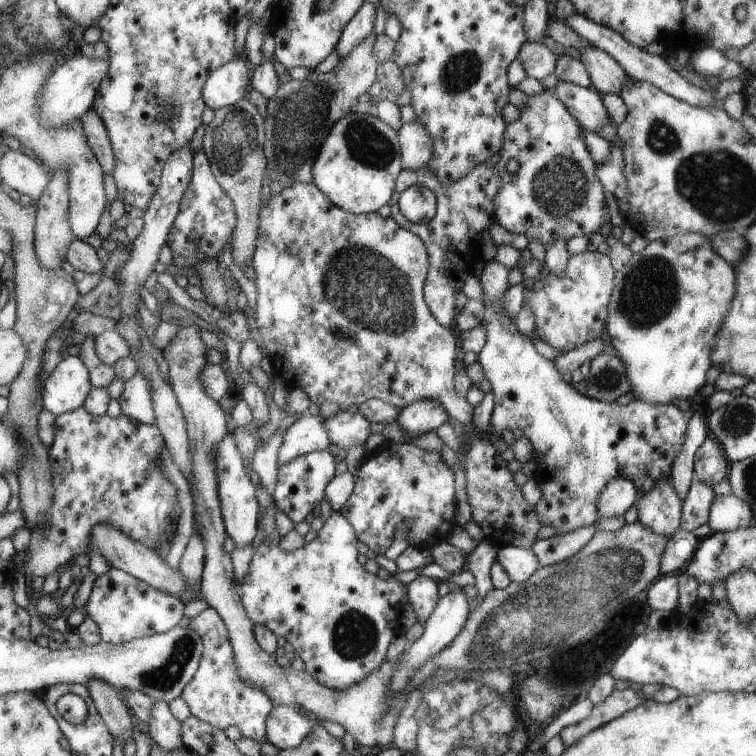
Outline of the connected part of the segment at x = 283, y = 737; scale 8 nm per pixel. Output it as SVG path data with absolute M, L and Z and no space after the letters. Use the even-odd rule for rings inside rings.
M275 705L265 719L266 740L277 749L296 747L312 729L314 719L299 716L294 709L288 705Z

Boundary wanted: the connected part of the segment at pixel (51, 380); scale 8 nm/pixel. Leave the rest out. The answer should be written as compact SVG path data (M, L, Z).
M77 355L63 357L42 384L42 408L57 416L81 407L90 391L87 369Z

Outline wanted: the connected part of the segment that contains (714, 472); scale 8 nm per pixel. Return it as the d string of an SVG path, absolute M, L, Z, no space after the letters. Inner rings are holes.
M705 439L696 450L692 466L693 480L708 484L711 488L723 480L728 471L727 458L720 446L711 439Z

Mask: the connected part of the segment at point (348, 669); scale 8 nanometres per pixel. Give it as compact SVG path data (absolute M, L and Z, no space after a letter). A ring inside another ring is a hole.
M333 511L317 533L311 542L291 552L261 542L253 551L247 574L235 587L253 624L262 624L277 638L284 637L299 654L305 671L327 688L340 691L364 679L384 662L391 638L401 634L398 620L403 606L401 600L407 592L394 574L382 579L363 569L357 561L356 533L339 511Z

